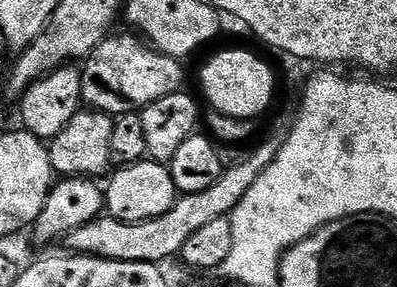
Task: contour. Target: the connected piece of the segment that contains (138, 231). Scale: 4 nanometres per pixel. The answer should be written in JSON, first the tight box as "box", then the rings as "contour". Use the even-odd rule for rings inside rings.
{"box":[66,137,280,264],"contour":[[[279,137],[266,139],[249,158],[242,159],[237,166],[232,166],[229,170],[227,167],[221,173],[220,178],[214,180],[214,184],[210,184],[210,188],[206,188],[202,192],[177,197],[175,204],[170,208],[170,212],[162,212],[162,216],[158,216],[154,220],[123,222],[111,216],[101,216],[95,218],[90,224],[82,224],[82,228],[78,228],[74,233],[68,235],[66,239],[67,249],[78,254],[93,254],[96,258],[105,258],[106,260],[164,264],[167,258],[172,258],[175,254],[177,257],[183,251],[186,240],[190,240],[190,236],[194,236],[194,232],[199,232],[201,228],[214,220],[229,217],[232,210],[238,208],[242,196],[246,196],[246,192],[250,192],[250,188],[254,188],[254,180],[258,180],[258,176],[262,176],[264,169],[278,156],[280,143]]]}

